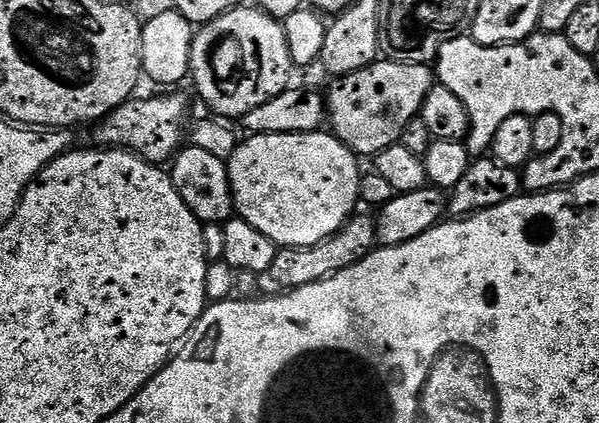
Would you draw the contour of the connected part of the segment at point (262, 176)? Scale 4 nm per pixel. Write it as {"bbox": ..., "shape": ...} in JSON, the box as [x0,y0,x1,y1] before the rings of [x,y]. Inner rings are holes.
{"bbox":[227,130,363,248],"shape":[[[320,130],[303,133],[302,135],[249,135],[246,140],[246,143],[245,140],[238,142],[233,155],[227,161],[229,180],[233,190],[233,205],[236,214],[240,218],[247,220],[251,225],[255,225],[255,229],[259,229],[259,233],[271,237],[271,241],[277,244],[278,248],[313,247],[316,243],[324,243],[326,239],[332,239],[349,222],[354,212],[358,210],[363,168],[357,164],[360,163],[358,156],[353,154],[353,151],[347,144],[338,141],[336,135]]]}

